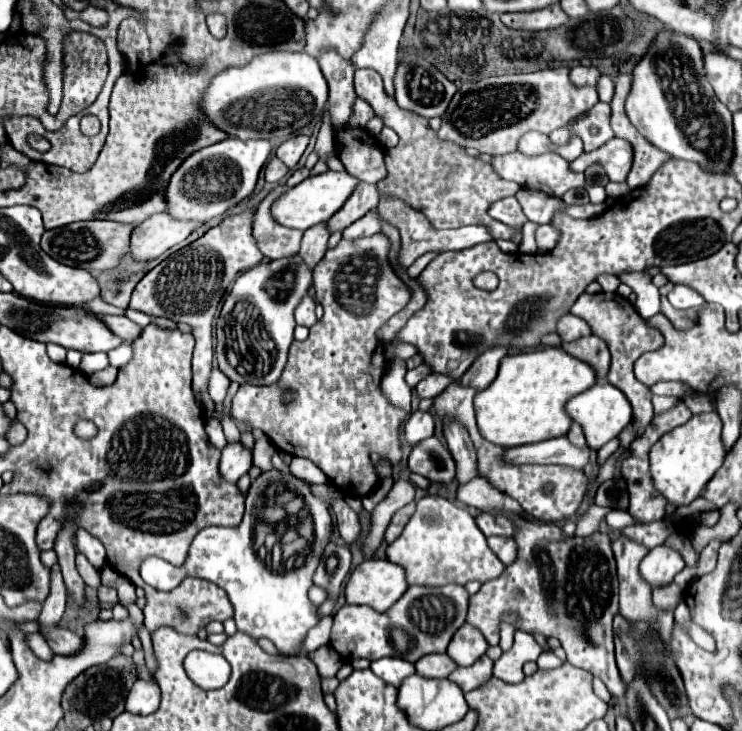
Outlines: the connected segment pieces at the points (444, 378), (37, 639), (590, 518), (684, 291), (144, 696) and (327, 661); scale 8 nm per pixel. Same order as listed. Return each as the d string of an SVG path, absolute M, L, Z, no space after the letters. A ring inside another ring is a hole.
M430 373L428 377L424 377L424 379L416 385L416 389L418 389L418 395L420 395L422 399L426 399L426 397L438 397L452 381L454 381L454 379L448 377L448 375Z
M26 633L26 643L28 643L28 647L36 653L36 655L40 655L40 659L48 659L48 657L52 657L54 653L52 653L52 649L46 645L46 641L42 639L42 635L40 633Z
M590 507L588 511L586 511L586 515L578 521L578 529L576 529L576 535L580 535L580 537L588 537L588 535L592 535L592 533L596 533L598 531L598 524L601 519L600 516L605 516L611 509L603 508L596 509L596 507Z
M676 285L674 291L668 295L668 301L676 309L690 309L692 305L696 305L696 299L702 299L702 297L694 289L684 287L684 285Z
M138 679L126 695L126 711L134 715L150 715L160 705L160 687L154 681Z
M324 645L316 651L312 651L308 657L314 661L314 665L318 667L322 677L334 677L336 671L342 667L342 657L330 645Z

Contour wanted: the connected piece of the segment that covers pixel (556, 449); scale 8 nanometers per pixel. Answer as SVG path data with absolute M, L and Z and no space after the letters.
M556 437L540 443L520 445L512 449L504 449L502 453L504 463L512 465L526 465L526 463L558 463L582 469L588 463L588 447L578 449L566 437Z

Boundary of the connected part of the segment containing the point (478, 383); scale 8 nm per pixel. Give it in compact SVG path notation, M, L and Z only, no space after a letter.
M494 347L494 349L488 349L486 353L482 353L472 365L470 369L460 377L460 383L462 385L470 385L478 391L486 389L494 379L496 379L496 373L498 373L498 365L500 365L500 359L506 355L506 349L502 347Z

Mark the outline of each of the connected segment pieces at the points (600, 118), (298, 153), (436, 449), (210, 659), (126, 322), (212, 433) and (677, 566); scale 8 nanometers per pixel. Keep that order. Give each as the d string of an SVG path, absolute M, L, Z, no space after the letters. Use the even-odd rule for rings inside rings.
M596 103L582 119L575 121L572 130L582 130L580 137L584 143L584 151L598 149L614 137L610 129L610 105Z
M294 135L290 139L286 139L278 149L276 149L276 157L282 159L290 169L296 167L296 163L300 161L304 149L308 147L308 137L306 135Z
M438 437L424 439L412 447L408 467L436 483L450 483L456 475L456 465L450 451L440 443Z
M190 651L184 661L188 677L204 689L218 689L230 677L230 665L222 655L206 653L206 651Z
M96 315L96 317L102 319L102 323L108 325L108 329L126 343L132 343L134 339L138 339L138 333L142 331L142 327L132 323L128 317L116 317L116 315Z
M208 419L208 421L206 421L206 433L208 433L210 441L212 441L218 449L222 449L222 447L226 445L226 437L224 437L224 433L222 433L222 425L220 425L216 419Z
M654 547L640 563L640 575L642 579L654 589L654 587L666 587L674 581L674 577L686 567L684 559L678 551L670 547Z

